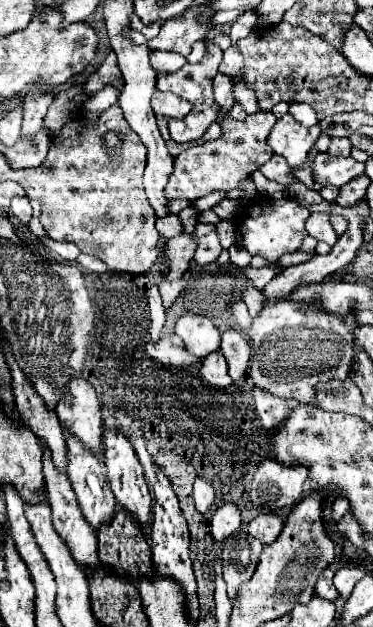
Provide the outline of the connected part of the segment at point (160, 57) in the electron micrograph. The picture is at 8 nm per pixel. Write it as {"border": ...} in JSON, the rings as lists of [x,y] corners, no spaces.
{"border":[[[152,51],[149,53],[149,62],[156,73],[169,73],[178,71],[187,63],[187,60],[177,53]]]}

